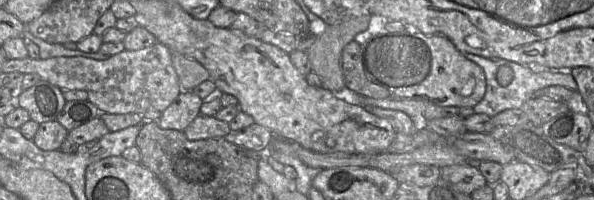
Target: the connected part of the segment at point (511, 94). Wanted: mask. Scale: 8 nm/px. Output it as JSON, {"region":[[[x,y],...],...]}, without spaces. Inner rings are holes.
{"region":[[[470,53],[462,54],[465,58],[480,66],[486,77],[485,95],[483,99],[473,107],[475,113],[487,114],[488,116],[493,117],[505,110],[519,109],[527,100],[535,97],[535,93],[548,86],[560,85],[565,86],[574,92],[577,91],[577,83],[569,71],[562,71],[558,73],[534,72],[527,65],[522,65],[506,59],[489,59]],[[501,66],[508,66],[514,72],[514,78],[508,86],[501,86],[496,79],[497,70]]]}

